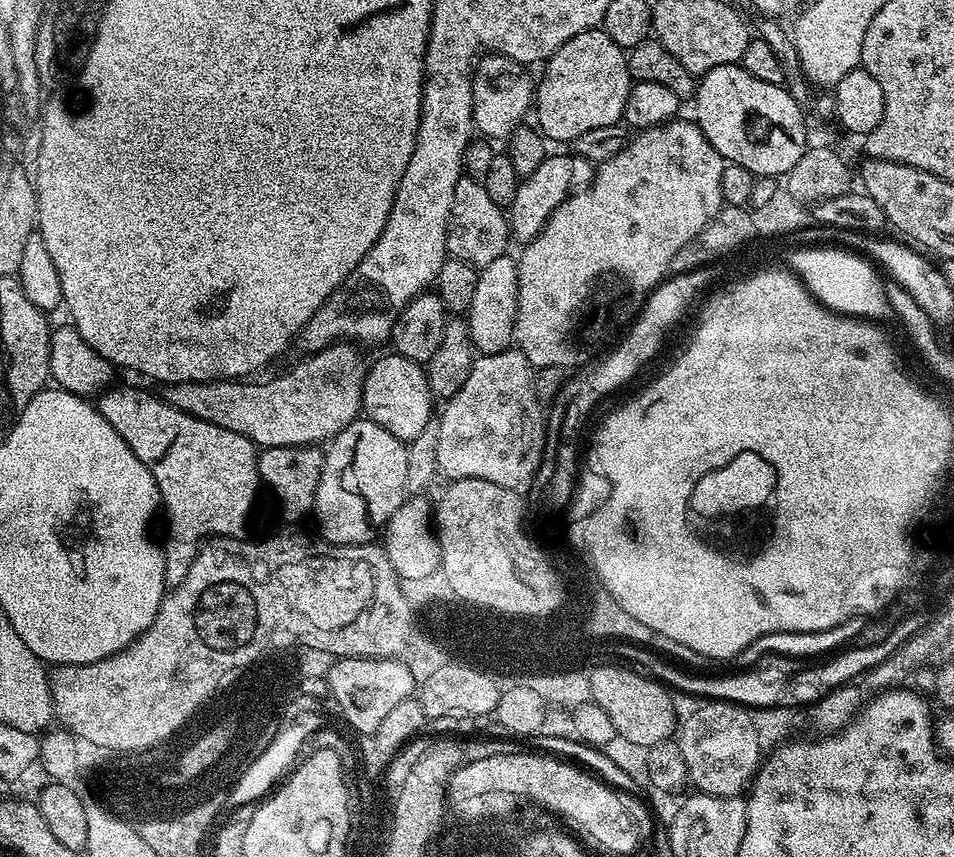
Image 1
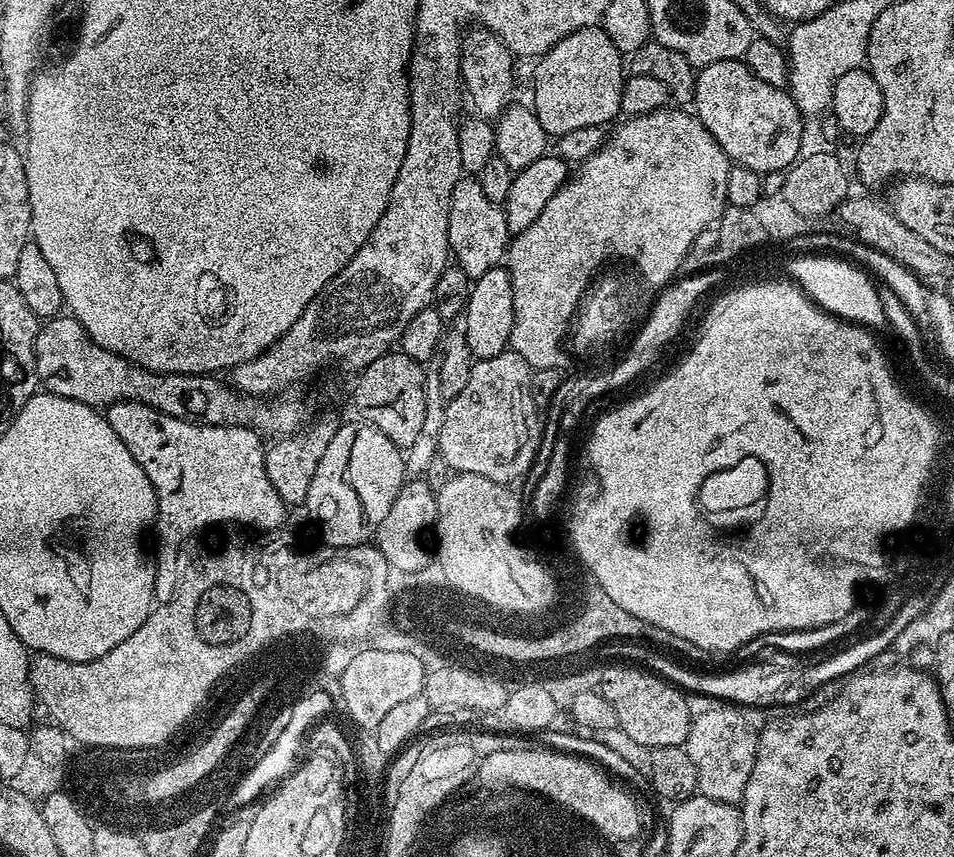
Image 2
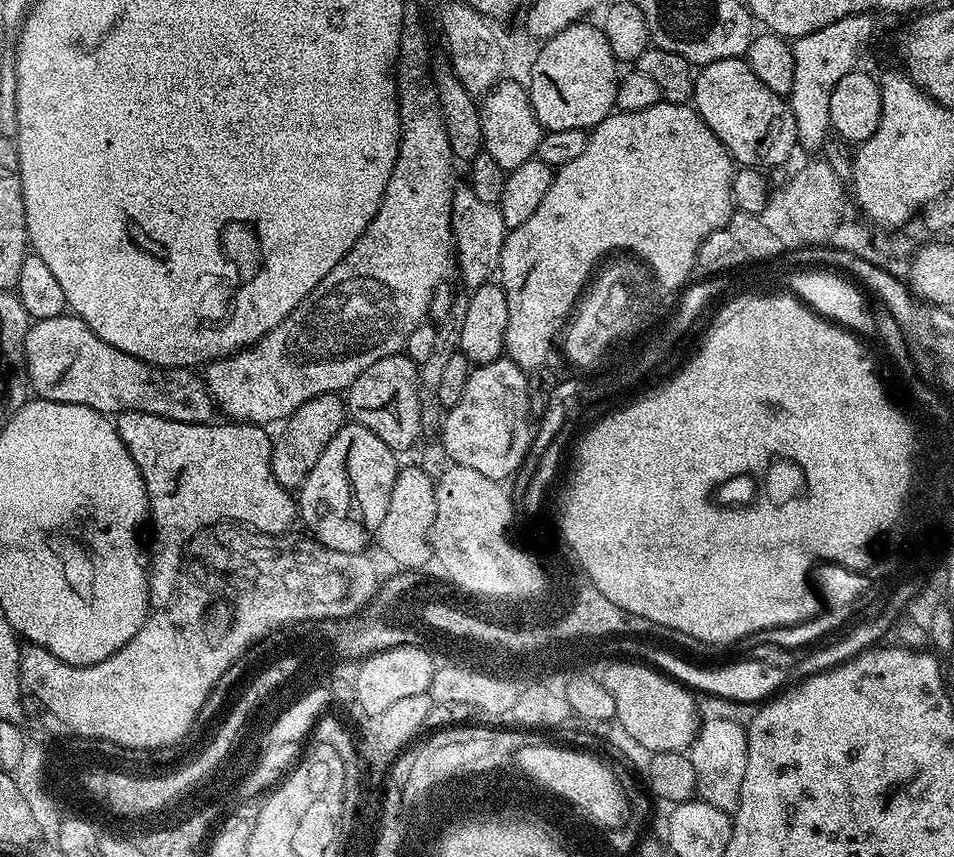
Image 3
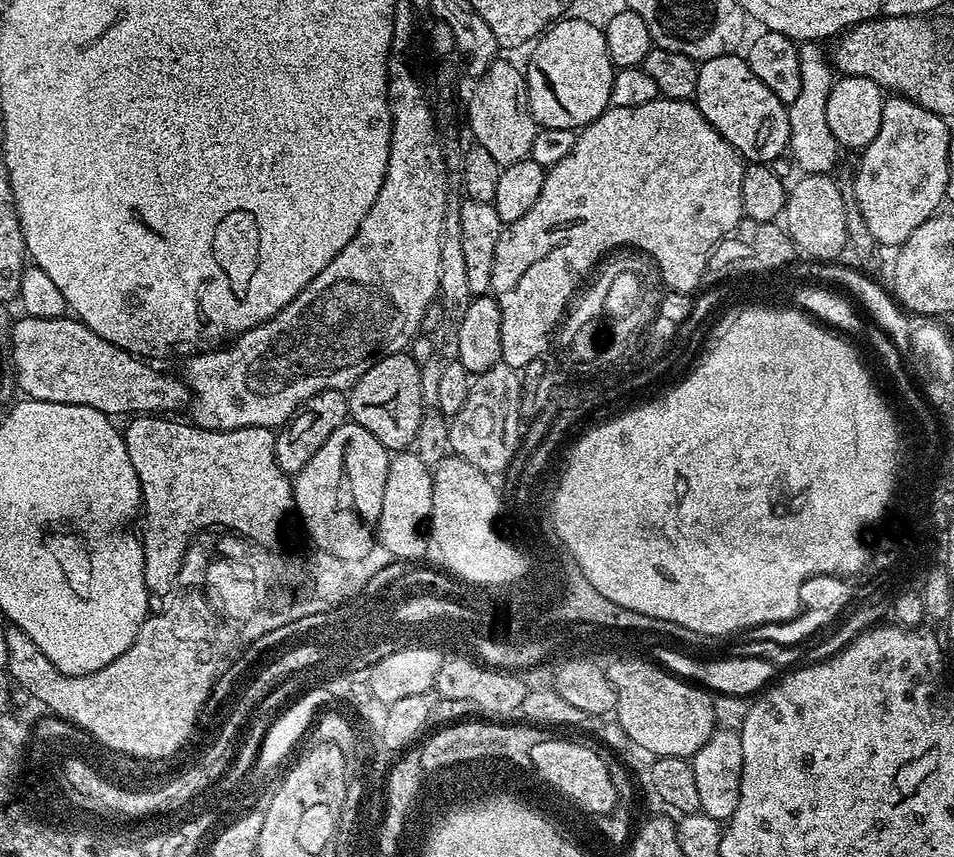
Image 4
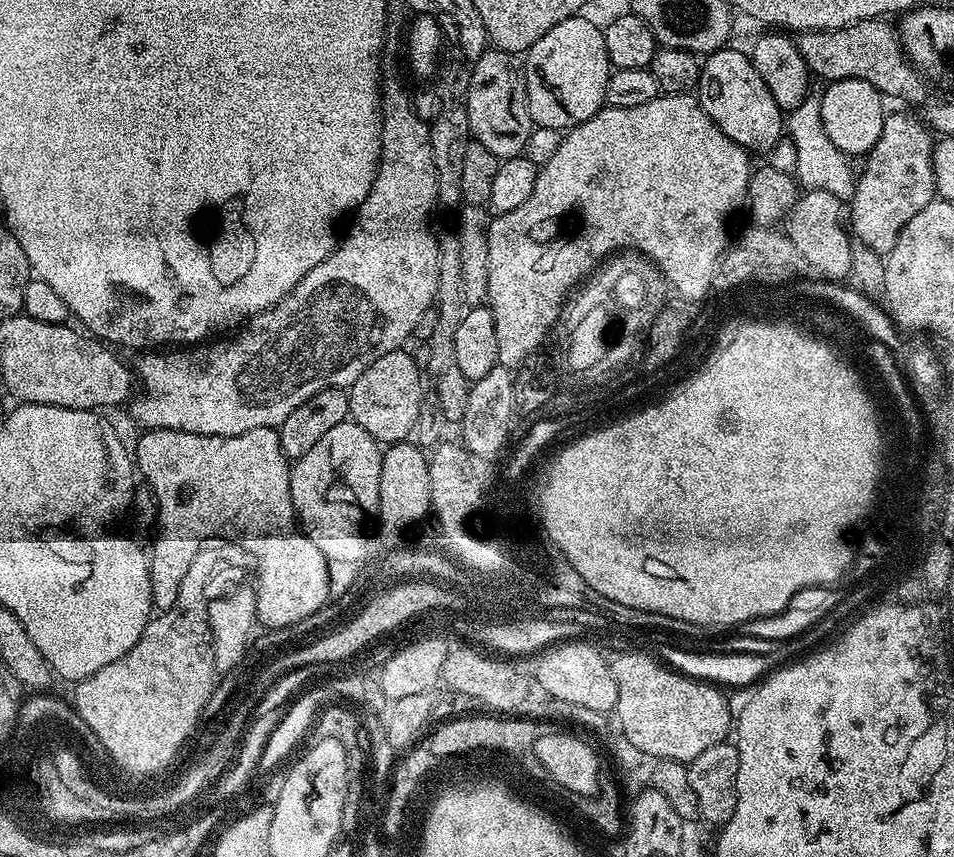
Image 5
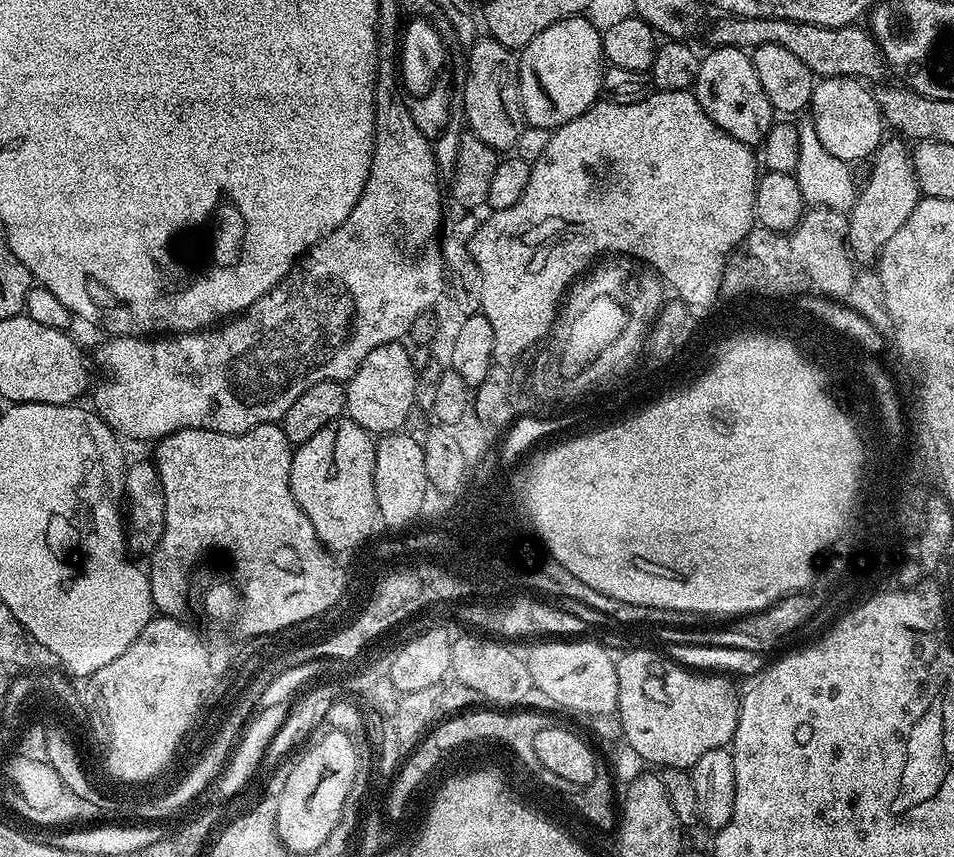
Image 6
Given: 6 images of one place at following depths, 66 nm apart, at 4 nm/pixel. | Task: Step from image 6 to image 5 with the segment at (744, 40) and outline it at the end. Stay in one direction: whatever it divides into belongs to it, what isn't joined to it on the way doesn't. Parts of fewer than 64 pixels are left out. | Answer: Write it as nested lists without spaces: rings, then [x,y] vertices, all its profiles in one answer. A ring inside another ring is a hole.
[[[884,18],[863,20],[834,30],[802,32],[795,41],[813,77],[821,76],[824,82],[858,78],[870,82],[870,86],[877,88],[885,98],[901,96],[908,104],[923,105],[929,99],[929,81],[909,62],[900,44],[899,31],[888,23]]]

